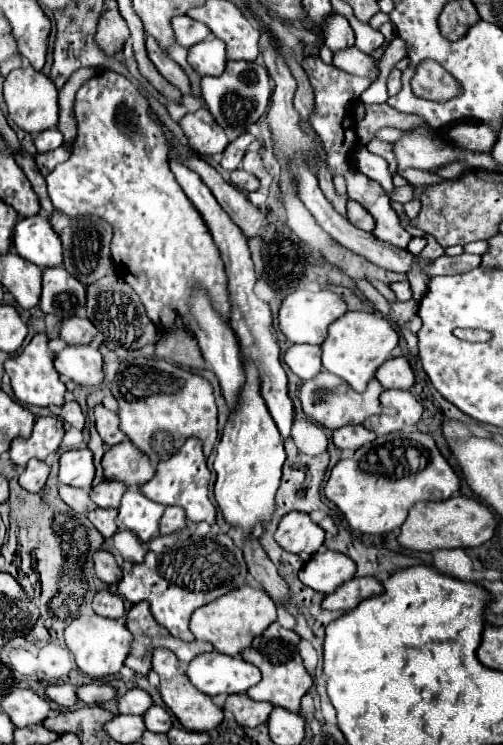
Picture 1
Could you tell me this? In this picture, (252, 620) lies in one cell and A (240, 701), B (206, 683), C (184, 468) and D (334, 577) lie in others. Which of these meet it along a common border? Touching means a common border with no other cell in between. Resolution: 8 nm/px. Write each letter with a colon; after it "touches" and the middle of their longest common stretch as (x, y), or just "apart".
A: apart
B: touches (226, 653)
C: apart
D: apart

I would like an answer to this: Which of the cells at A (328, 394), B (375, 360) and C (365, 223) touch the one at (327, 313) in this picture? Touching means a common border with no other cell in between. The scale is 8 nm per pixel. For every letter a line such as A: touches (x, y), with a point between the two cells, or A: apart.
A: apart
B: touches (331, 323)
C: apart

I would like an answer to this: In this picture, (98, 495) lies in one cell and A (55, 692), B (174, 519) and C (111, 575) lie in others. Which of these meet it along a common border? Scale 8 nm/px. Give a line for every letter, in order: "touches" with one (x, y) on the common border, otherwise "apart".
A: apart
B: apart
C: apart

